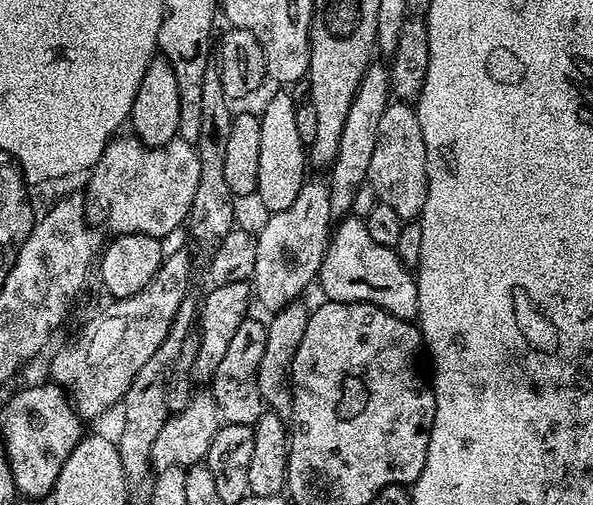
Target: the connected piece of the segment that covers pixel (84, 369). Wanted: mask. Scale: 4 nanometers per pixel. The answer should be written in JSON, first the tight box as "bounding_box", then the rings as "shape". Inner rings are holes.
{"bounding_box":[50,250,193,417],"shape":[[[184,250],[168,257],[164,256],[162,266],[157,270],[157,274],[153,274],[145,290],[137,290],[137,294],[129,298],[112,299],[107,302],[111,304],[105,305],[92,320],[84,322],[83,329],[75,336],[75,344],[65,345],[52,358],[50,379],[69,393],[70,399],[74,401],[78,411],[84,417],[99,416],[106,408],[111,408],[114,404],[116,407],[129,390],[130,383],[133,382],[138,370],[149,361],[149,358],[153,357],[166,335],[169,334],[174,315],[177,314],[177,308],[181,305],[181,298],[185,298],[185,294],[193,288],[189,253],[190,251]]]}

